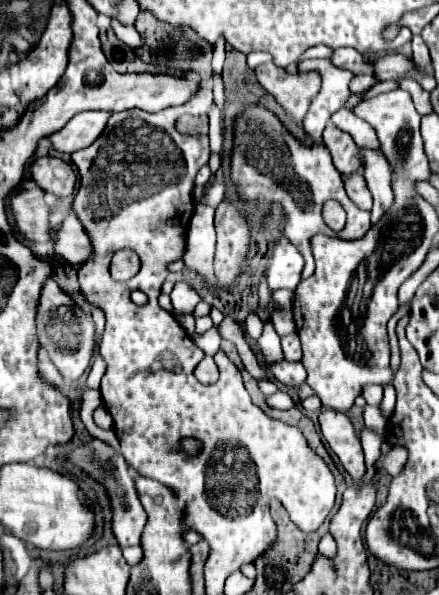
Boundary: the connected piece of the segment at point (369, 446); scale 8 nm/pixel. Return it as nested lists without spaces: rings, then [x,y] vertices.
[[[364,427],[361,431],[360,441],[367,466],[367,471],[362,477],[362,483],[364,483],[364,481],[368,481],[375,475],[374,463],[380,455],[382,441],[373,429],[367,427]]]

